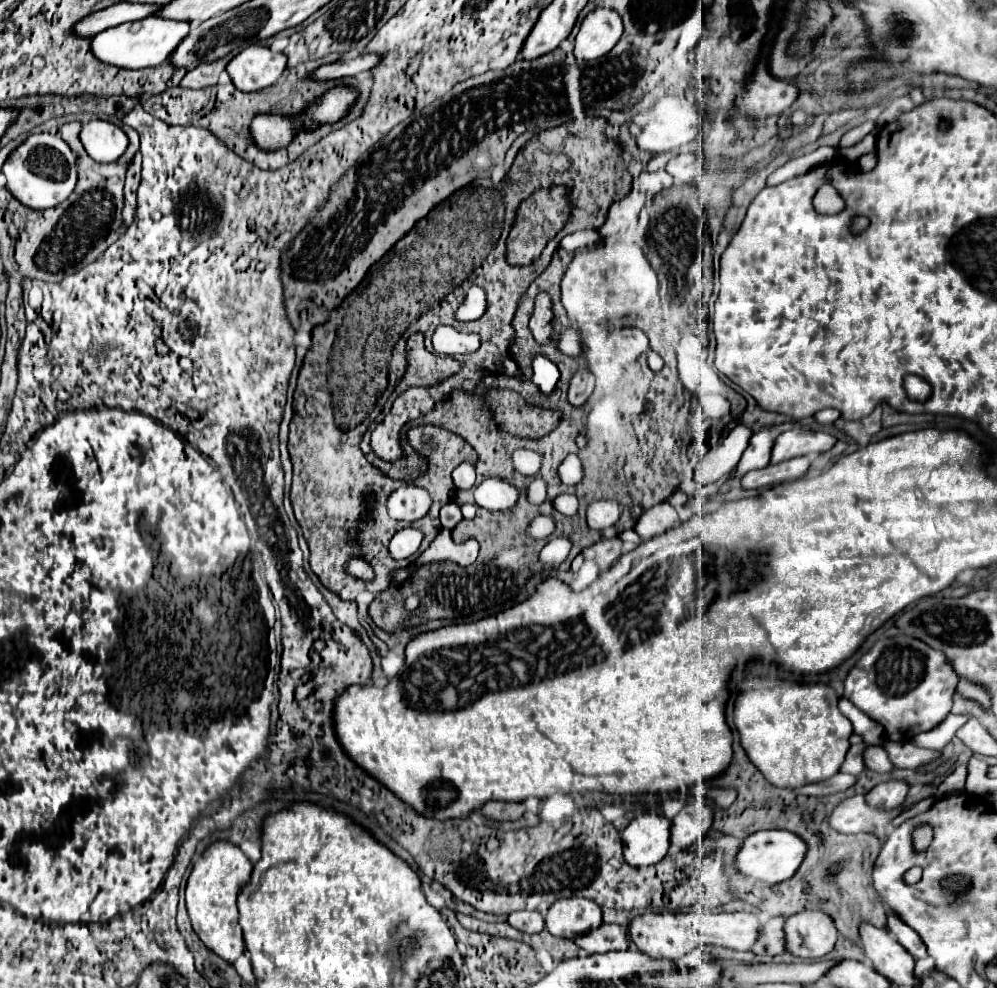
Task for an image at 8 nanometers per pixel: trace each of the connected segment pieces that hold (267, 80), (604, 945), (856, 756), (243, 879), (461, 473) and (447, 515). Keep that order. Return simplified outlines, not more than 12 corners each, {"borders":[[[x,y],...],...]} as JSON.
{"borders":[[[249,45],[227,73],[241,91],[271,87],[287,57]],[[607,925],[577,937],[585,953],[631,949],[625,925]],[[864,742],[849,749],[849,757],[841,773],[859,775],[865,768],[863,752]],[[213,843],[187,879],[193,931],[233,965],[243,953],[237,895],[251,861]],[[461,463],[453,471],[457,489],[475,485],[475,467]],[[455,501],[441,507],[443,529],[453,529],[463,519]]]}

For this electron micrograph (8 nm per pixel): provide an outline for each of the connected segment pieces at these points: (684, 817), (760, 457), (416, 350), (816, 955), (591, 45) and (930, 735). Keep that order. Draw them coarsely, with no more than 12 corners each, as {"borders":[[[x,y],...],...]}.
{"borders":[[[687,805],[671,821],[671,847],[693,847],[711,827],[713,807]],[[773,425],[751,437],[737,479],[769,465],[773,443],[789,425]],[[425,335],[407,341],[407,373],[395,393],[435,387],[461,371],[453,357],[431,355]],[[823,911],[785,921],[785,949],[821,959],[837,929]],[[597,7],[581,23],[577,59],[599,59],[623,35],[615,9]],[[949,713],[941,725],[917,735],[915,743],[943,749],[971,715]]]}

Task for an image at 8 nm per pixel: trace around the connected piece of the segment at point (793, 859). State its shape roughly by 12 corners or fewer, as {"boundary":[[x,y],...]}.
{"boundary":[[757,831],[735,857],[741,875],[775,885],[793,877],[805,843]]}

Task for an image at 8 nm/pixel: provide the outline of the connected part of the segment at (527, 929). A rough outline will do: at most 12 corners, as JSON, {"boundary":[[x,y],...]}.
{"boundary":[[515,911],[509,925],[523,933],[541,933],[545,921],[541,913]]}

